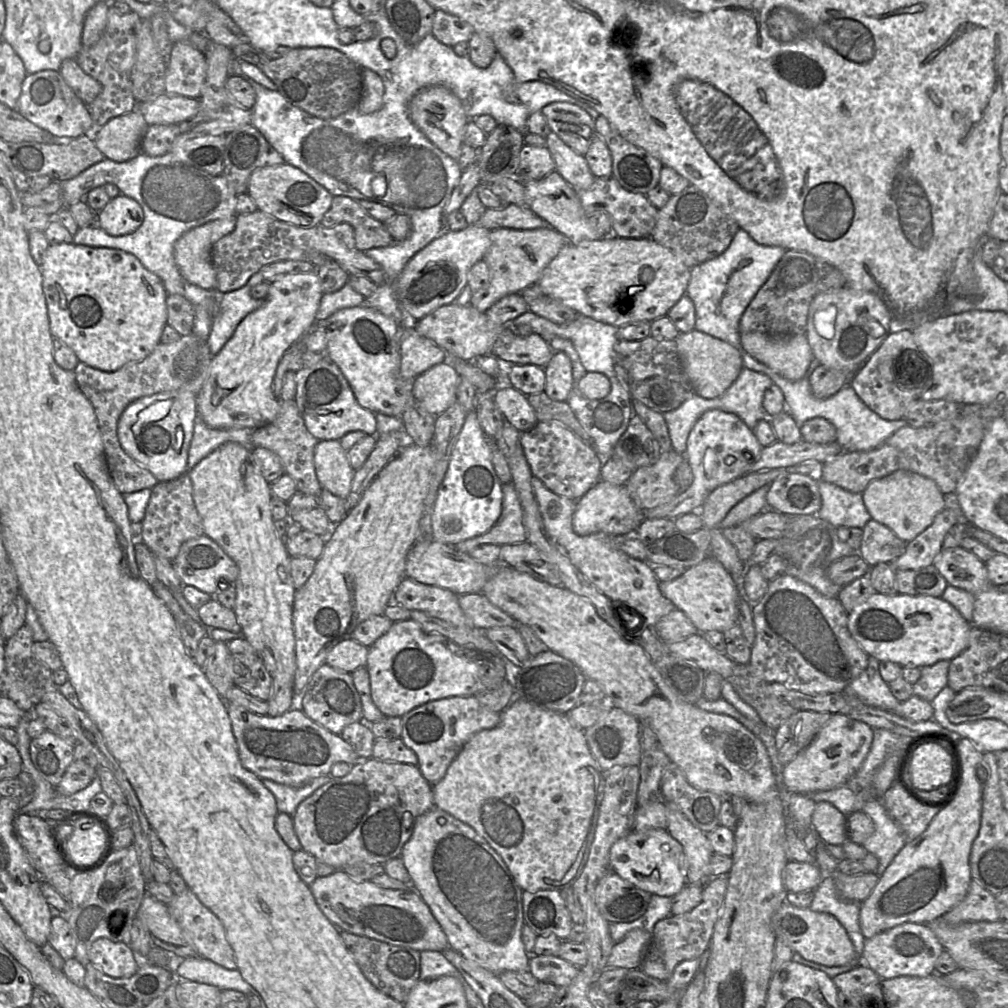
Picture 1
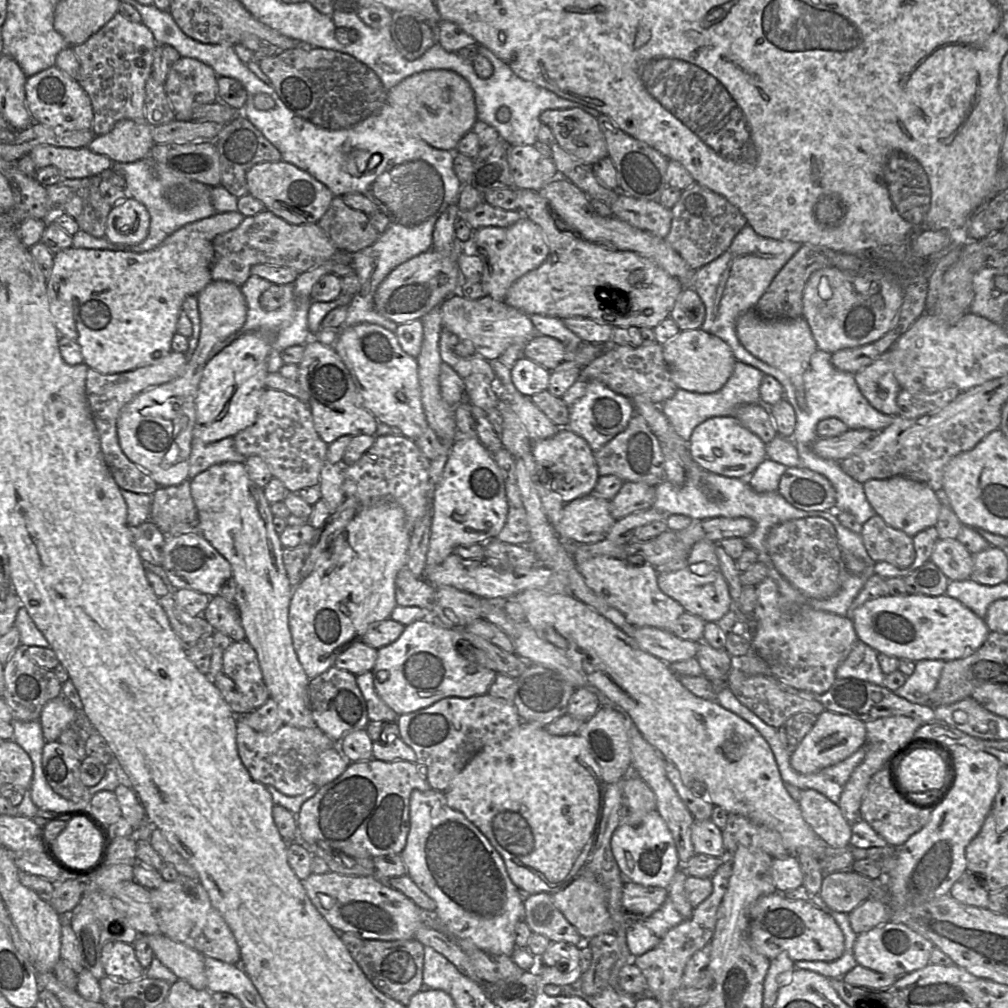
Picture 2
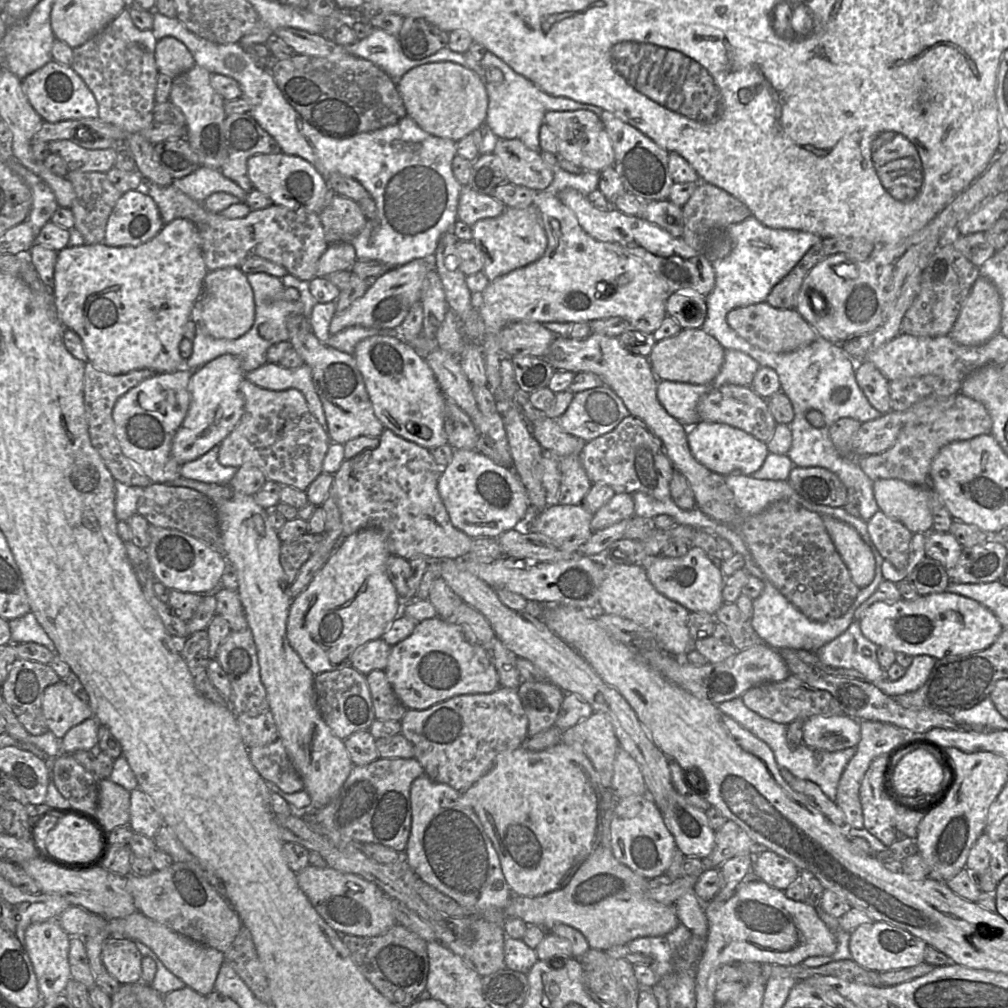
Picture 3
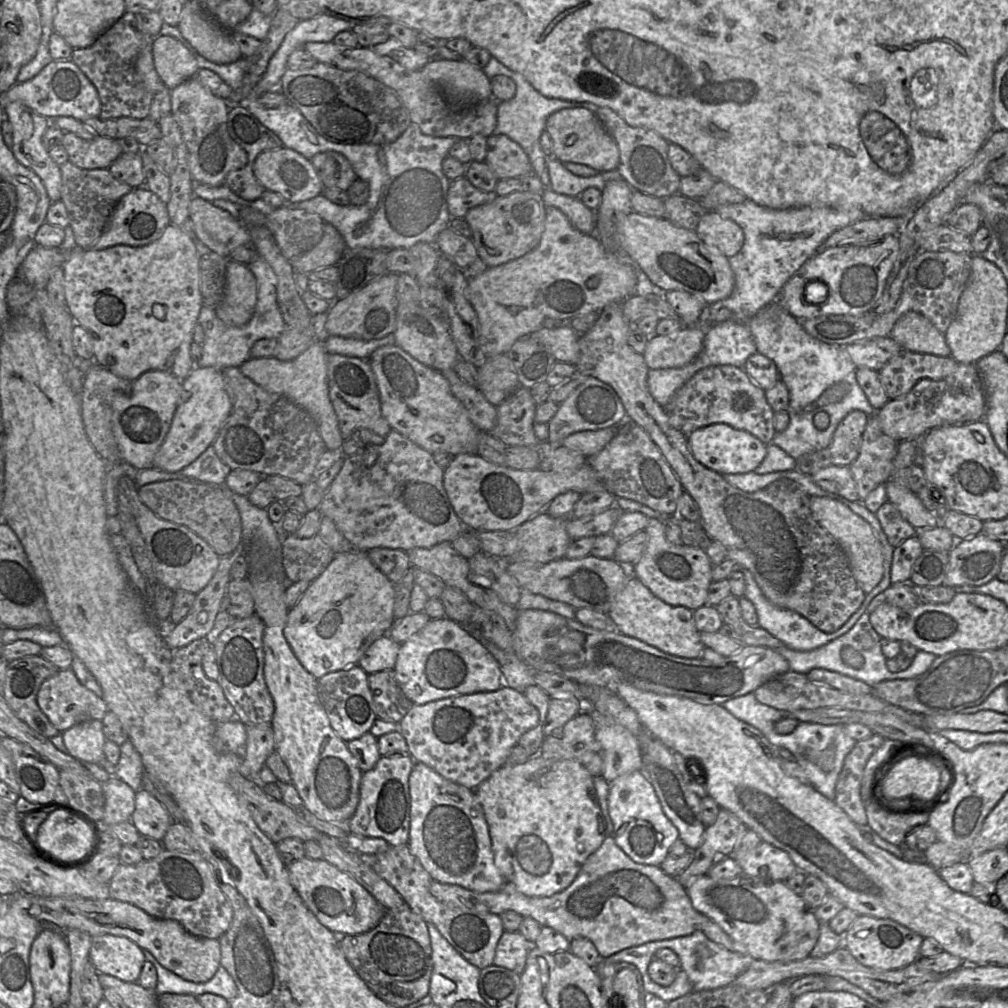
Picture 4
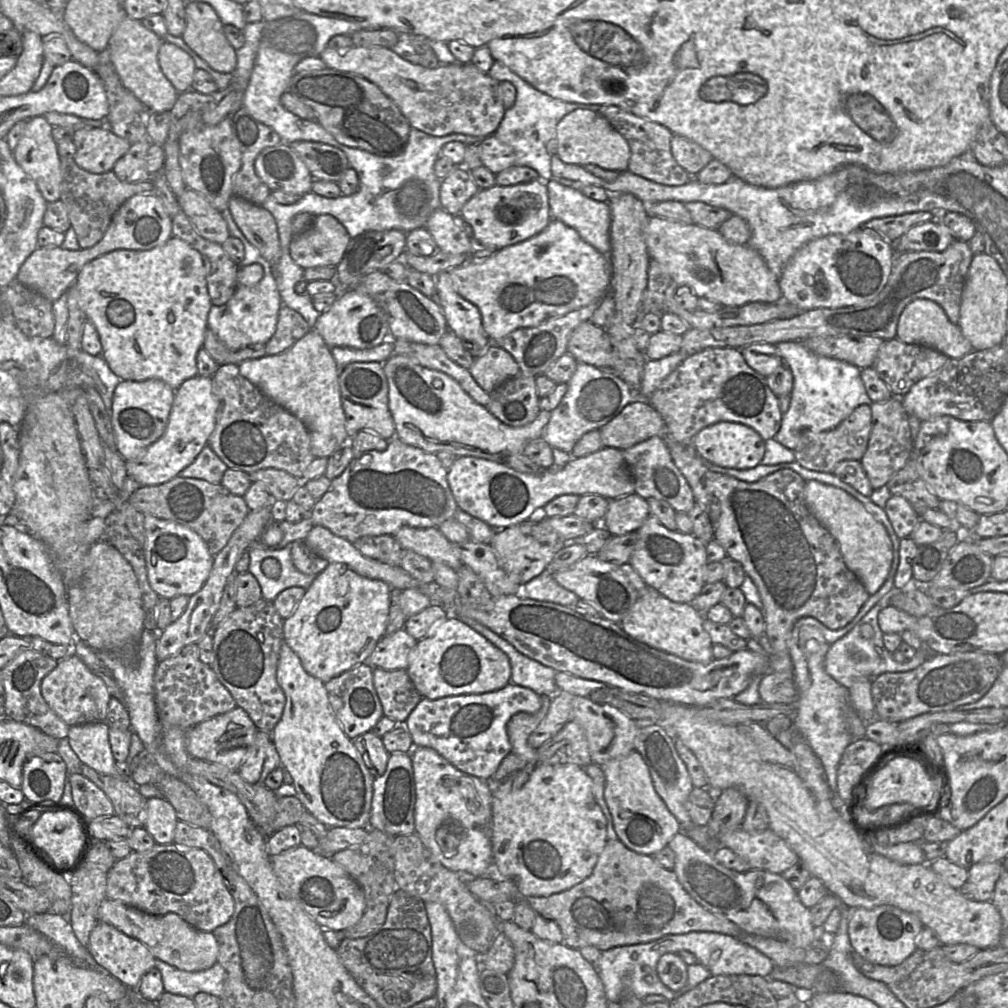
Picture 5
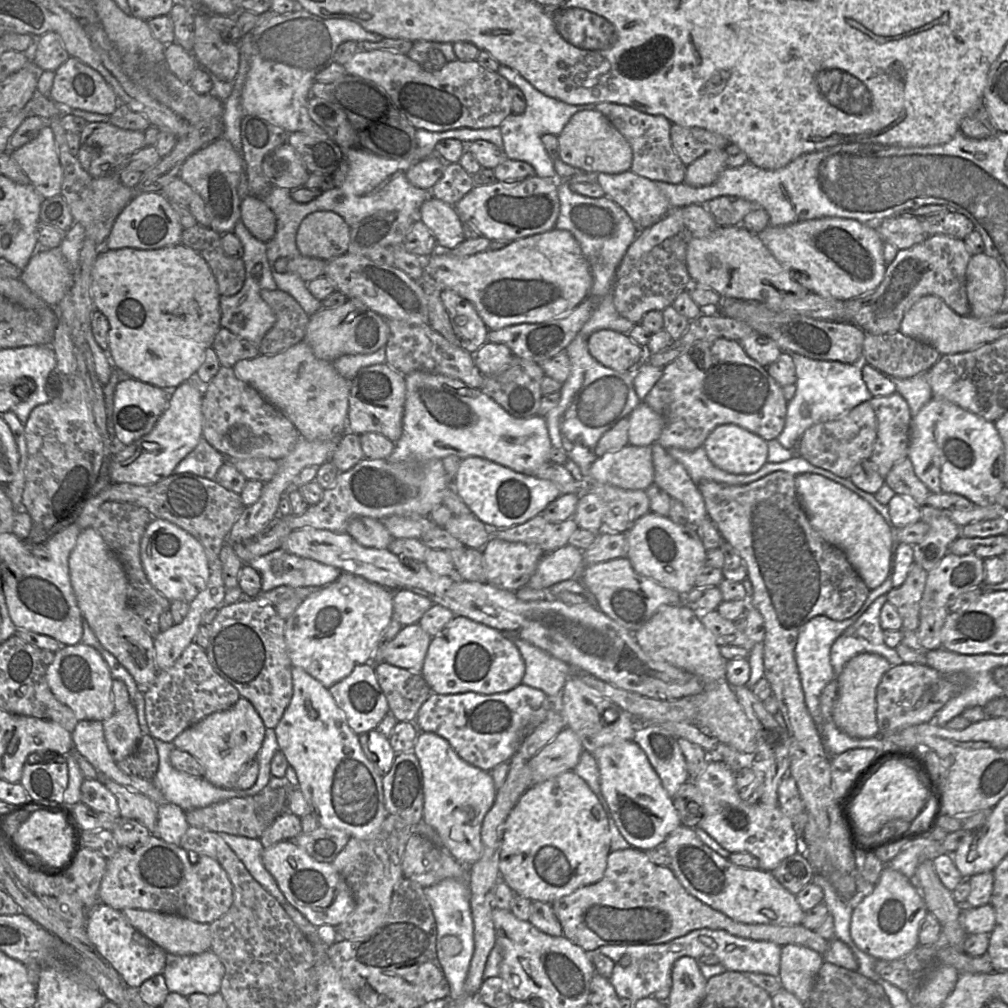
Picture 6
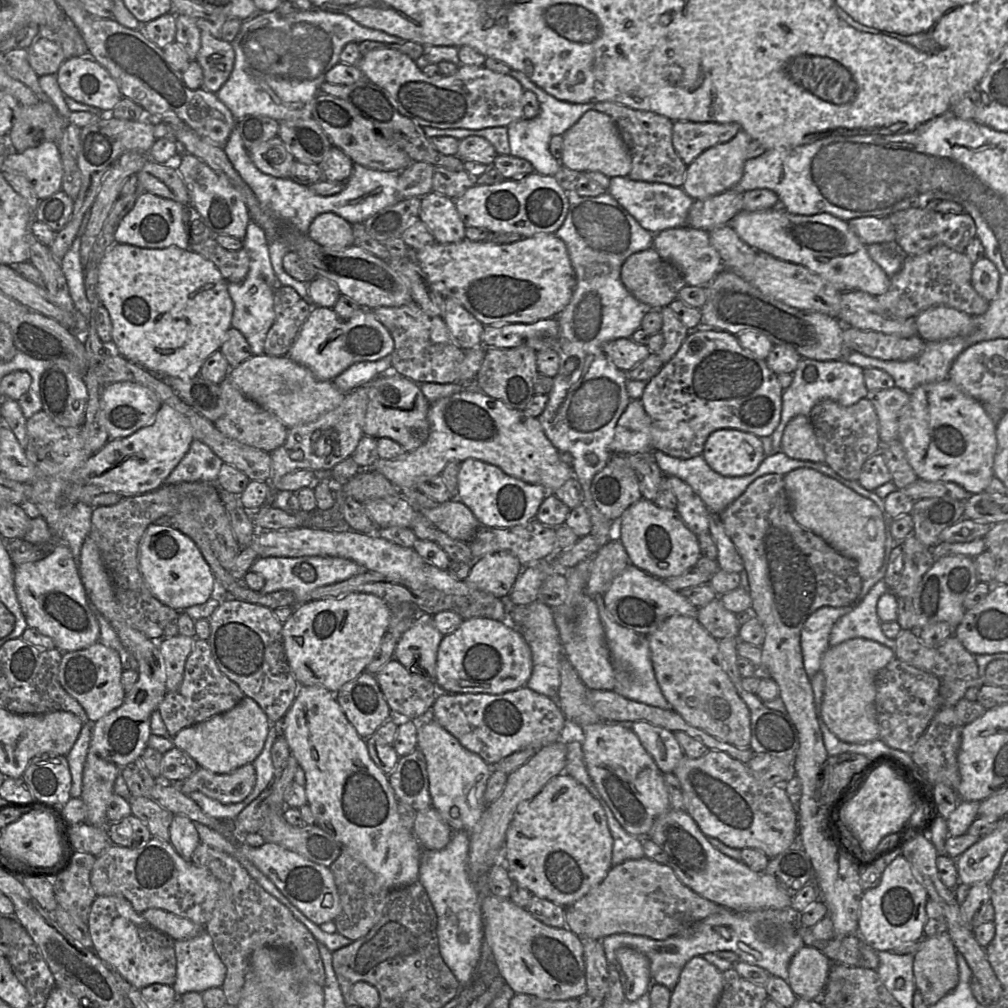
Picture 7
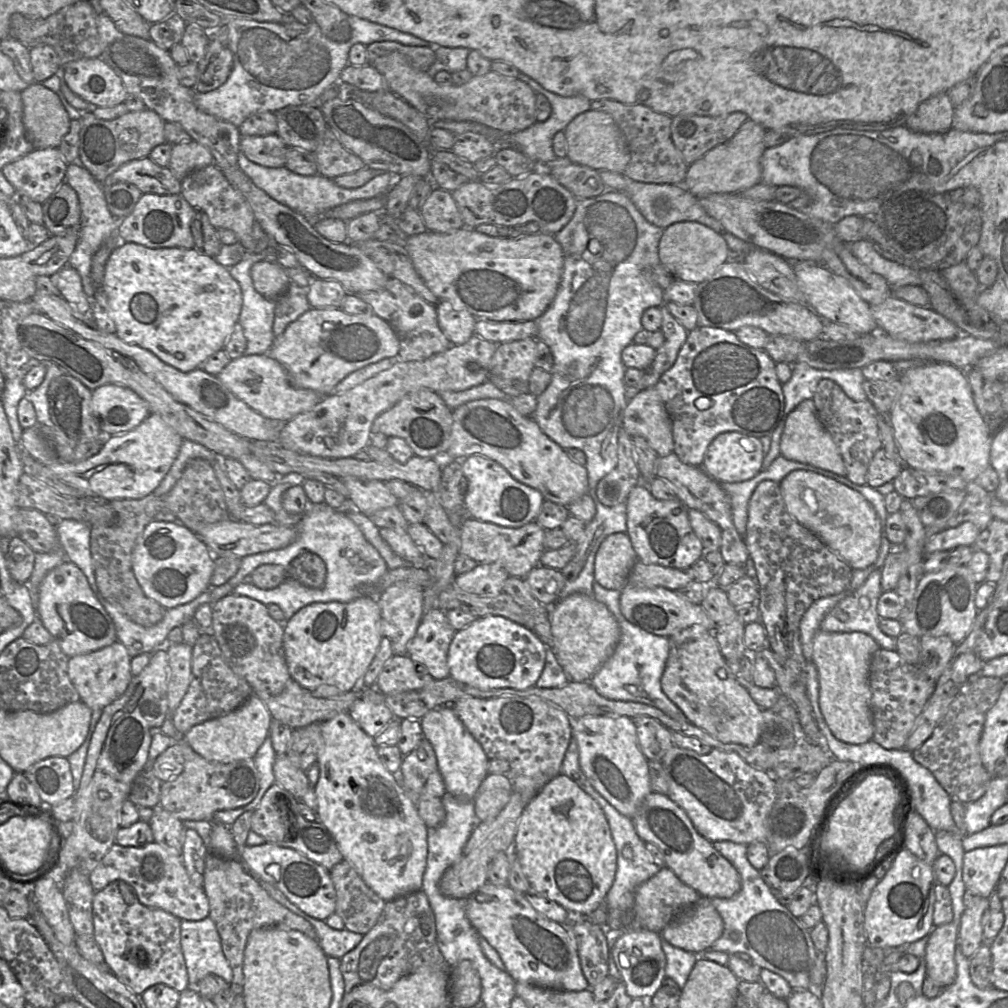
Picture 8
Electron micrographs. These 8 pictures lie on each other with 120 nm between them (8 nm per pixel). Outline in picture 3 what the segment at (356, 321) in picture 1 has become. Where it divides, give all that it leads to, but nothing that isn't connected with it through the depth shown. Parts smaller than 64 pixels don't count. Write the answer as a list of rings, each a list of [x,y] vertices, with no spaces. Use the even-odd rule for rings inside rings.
[[[368,337],[357,344],[353,357],[363,377],[374,414],[385,429],[427,450],[447,444],[444,431],[446,396],[427,363],[405,341],[397,337]]]

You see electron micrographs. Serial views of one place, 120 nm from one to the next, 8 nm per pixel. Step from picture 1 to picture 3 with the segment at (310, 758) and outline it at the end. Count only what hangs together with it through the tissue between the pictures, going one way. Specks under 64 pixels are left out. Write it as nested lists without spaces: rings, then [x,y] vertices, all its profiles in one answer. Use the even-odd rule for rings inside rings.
[[[280,738],[266,746],[248,748],[248,753],[252,765],[266,782],[276,784],[289,794],[304,789],[302,777],[293,766]]]

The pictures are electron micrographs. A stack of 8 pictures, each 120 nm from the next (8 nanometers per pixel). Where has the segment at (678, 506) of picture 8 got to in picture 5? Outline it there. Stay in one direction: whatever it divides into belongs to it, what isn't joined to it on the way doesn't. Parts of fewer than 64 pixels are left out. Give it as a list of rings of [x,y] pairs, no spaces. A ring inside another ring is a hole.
[[[653,516],[644,521],[637,535],[637,544],[628,563],[648,588],[672,602],[690,604],[705,585],[703,571],[707,565],[706,544],[692,534],[668,530]]]

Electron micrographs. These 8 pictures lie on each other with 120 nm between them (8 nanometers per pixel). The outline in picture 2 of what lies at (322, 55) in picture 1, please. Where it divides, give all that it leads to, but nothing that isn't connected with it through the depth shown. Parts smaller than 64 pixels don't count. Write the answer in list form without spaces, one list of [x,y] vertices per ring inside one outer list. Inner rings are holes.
[[[292,48],[275,57],[260,59],[257,64],[270,79],[272,88],[289,110],[323,129],[342,130],[353,127],[377,114],[387,102],[388,91],[376,73],[346,53],[325,48]]]

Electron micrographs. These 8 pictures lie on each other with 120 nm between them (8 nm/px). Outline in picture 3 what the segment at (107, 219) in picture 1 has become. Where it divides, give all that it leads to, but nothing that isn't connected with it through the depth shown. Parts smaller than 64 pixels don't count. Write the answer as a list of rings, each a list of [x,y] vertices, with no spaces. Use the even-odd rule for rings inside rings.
[[[130,190],[122,194],[113,208],[103,243],[139,246],[153,239],[163,226],[155,201],[139,190]]]

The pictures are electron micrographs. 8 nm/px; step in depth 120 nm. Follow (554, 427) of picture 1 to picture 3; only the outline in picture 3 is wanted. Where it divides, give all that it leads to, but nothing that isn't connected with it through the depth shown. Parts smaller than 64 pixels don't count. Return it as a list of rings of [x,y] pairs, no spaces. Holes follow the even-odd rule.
[[[579,455],[557,457],[561,470],[561,484],[556,503],[579,505],[592,486]]]

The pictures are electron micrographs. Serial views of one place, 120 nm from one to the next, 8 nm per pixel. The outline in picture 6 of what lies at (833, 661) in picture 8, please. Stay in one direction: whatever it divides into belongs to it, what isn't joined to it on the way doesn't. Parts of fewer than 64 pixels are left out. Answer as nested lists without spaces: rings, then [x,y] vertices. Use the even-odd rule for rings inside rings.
[[[860,653],[851,658],[837,676],[838,690],[832,709],[835,725],[852,738],[870,738],[879,734],[876,719],[876,688],[883,674],[891,668],[889,661],[876,653]]]

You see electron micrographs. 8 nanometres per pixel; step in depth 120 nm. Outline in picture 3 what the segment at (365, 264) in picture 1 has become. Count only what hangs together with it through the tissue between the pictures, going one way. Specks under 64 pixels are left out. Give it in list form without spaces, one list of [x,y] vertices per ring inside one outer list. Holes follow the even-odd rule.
[[[280,205],[252,210],[247,216],[229,219],[200,206],[192,218],[200,236],[200,245],[208,271],[239,267],[248,258],[261,257],[284,267],[288,274],[302,281],[316,275],[318,261],[328,247],[319,215]]]

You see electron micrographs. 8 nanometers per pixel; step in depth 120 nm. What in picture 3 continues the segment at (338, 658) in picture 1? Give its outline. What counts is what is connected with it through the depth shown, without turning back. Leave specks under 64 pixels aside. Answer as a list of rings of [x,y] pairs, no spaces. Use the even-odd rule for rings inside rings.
[[[371,640],[358,648],[350,657],[349,665],[363,675],[373,670],[385,670],[392,646],[384,640]]]

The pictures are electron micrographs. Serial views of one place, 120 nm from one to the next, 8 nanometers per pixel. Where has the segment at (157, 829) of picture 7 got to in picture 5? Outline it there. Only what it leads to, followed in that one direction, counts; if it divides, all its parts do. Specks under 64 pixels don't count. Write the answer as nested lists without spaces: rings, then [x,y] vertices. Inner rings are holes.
[[[83,763],[80,774],[105,793],[113,805],[113,815],[118,816],[131,829],[143,827],[147,799],[138,792],[138,787],[124,778],[101,774]]]

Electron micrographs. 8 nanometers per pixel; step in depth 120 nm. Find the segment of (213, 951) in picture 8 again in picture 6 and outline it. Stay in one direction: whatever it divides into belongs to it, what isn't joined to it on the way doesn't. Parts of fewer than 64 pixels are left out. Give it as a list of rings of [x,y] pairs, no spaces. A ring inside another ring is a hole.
[[[212,949],[194,955],[167,954],[165,968],[162,973],[169,992],[178,993],[186,997],[193,993],[210,996],[220,992],[224,974],[225,967]]]

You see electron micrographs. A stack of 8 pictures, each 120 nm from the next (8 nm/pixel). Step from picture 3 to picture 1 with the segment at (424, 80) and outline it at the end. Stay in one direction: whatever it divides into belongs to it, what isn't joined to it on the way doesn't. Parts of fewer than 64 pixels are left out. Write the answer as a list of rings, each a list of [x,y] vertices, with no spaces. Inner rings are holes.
[[[431,86],[418,92],[408,106],[409,117],[415,127],[446,155],[458,160],[469,118],[459,98],[444,86]]]

